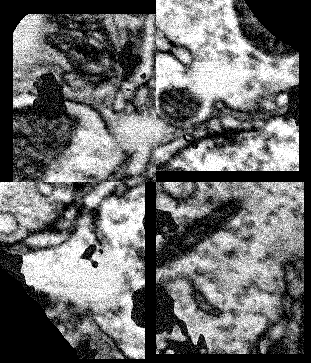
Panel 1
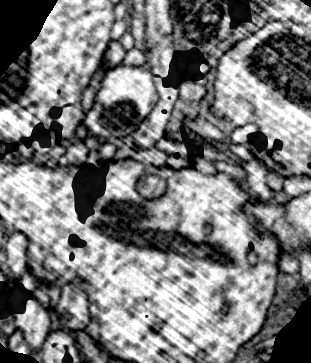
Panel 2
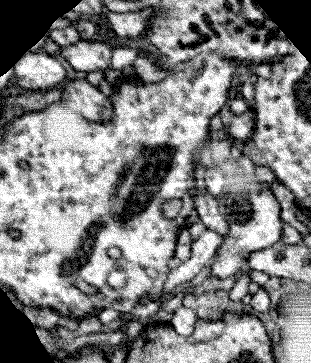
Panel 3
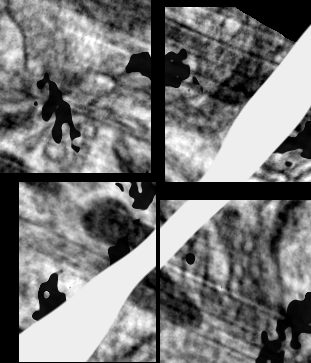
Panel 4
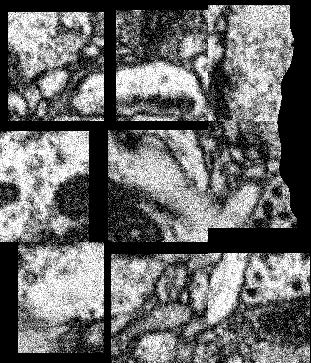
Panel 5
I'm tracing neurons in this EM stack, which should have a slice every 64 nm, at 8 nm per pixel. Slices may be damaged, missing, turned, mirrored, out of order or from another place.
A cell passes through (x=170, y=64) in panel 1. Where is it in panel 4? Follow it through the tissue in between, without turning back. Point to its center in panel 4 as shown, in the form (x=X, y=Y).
(x=235, y=207)

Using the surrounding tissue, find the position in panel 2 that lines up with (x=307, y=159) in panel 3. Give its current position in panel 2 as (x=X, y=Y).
(x=57, y=69)

